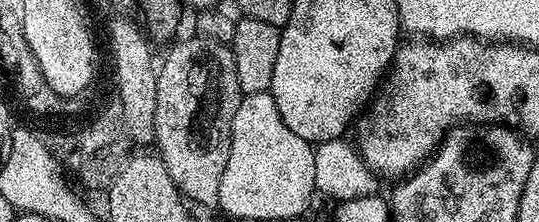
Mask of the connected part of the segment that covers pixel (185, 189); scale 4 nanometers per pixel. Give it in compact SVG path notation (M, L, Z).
M198 34L191 36L190 40L178 39L172 45L174 48L165 56L165 65L161 64L157 72L158 101L153 138L156 151L167 166L167 174L171 174L174 186L181 191L186 201L193 203L194 200L197 204L213 206L218 203L219 182L227 167L229 143L232 140L233 115L240 105L243 93L235 74L232 47Z

